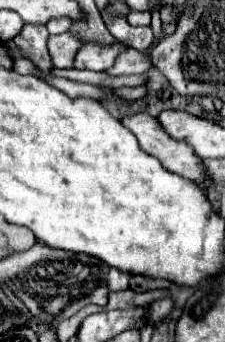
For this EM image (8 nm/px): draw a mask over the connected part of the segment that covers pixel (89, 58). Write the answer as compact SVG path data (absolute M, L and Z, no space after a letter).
M114 41L112 45L100 43L84 43L76 55L74 67L76 69L92 69L92 71L106 71L114 65L116 57L126 51L128 47L122 41Z

